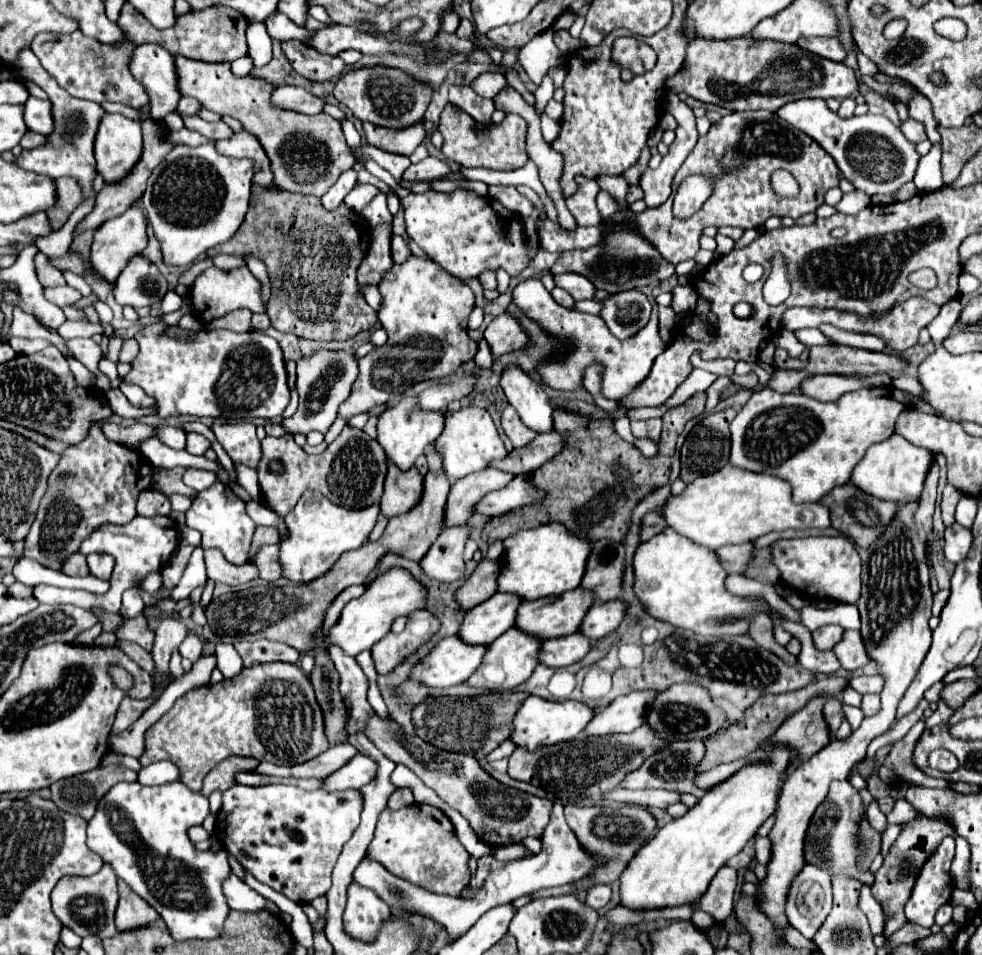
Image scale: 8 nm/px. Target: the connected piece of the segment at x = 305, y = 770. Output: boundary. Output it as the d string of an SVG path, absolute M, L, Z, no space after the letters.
M342 742L342 744L330 746L324 754L320 754L314 760L308 760L304 764L278 766L278 764L270 764L270 762L260 762L254 768L254 772L270 774L270 776L284 776L284 778L288 778L288 776L294 776L294 778L326 778L332 772L336 772L338 768L342 768L354 754L356 754L356 748L350 746L348 742Z

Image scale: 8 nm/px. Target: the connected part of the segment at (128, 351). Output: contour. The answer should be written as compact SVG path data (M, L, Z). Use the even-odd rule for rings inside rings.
M128 340L120 352L120 362L132 362L138 354L138 342L136 340Z

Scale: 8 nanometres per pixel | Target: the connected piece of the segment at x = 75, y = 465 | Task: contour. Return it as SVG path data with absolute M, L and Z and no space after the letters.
M92 426L82 442L64 448L64 452L60 454L60 462L56 464L54 472L50 472L48 488L40 500L36 520L24 540L22 556L40 562L46 568L62 570L64 560L68 560L68 556L78 552L82 540L90 536L90 532L94 532L98 526L126 524L136 516L136 498L142 490L152 486L152 474L154 474L152 464L138 450L106 440L102 430L98 426Z

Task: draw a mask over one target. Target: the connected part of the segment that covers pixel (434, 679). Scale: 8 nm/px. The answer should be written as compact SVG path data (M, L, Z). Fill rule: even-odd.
M456 636L440 640L410 672L410 680L430 688L450 688L468 680L480 666L486 646L468 646Z

